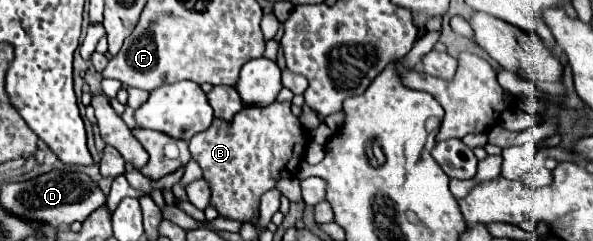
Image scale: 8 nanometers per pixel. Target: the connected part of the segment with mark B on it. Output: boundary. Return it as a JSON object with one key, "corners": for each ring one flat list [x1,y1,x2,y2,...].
{"corners":[[273,102,269,106,257,108,257,106,245,106,239,110,231,122,213,118,213,124,201,132,195,134,189,140,189,152,193,160,199,162,203,170,203,180,209,184,211,198,209,206,219,212,221,218,231,218,239,222,249,222,259,216,259,200,261,196,275,188,281,178,293,178,299,172,299,164,303,162,303,152,309,144,309,134,297,120,297,116,291,114,289,102]]}

